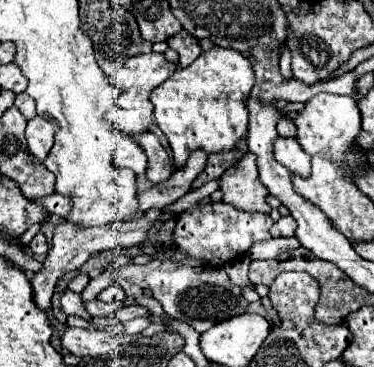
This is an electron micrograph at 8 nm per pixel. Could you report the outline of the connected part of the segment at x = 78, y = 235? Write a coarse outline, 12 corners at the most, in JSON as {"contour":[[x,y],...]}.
{"contour":[[149,210],[141,220],[55,228],[45,268],[31,280],[33,302],[49,310],[55,282],[95,252],[129,252],[171,218]]}

